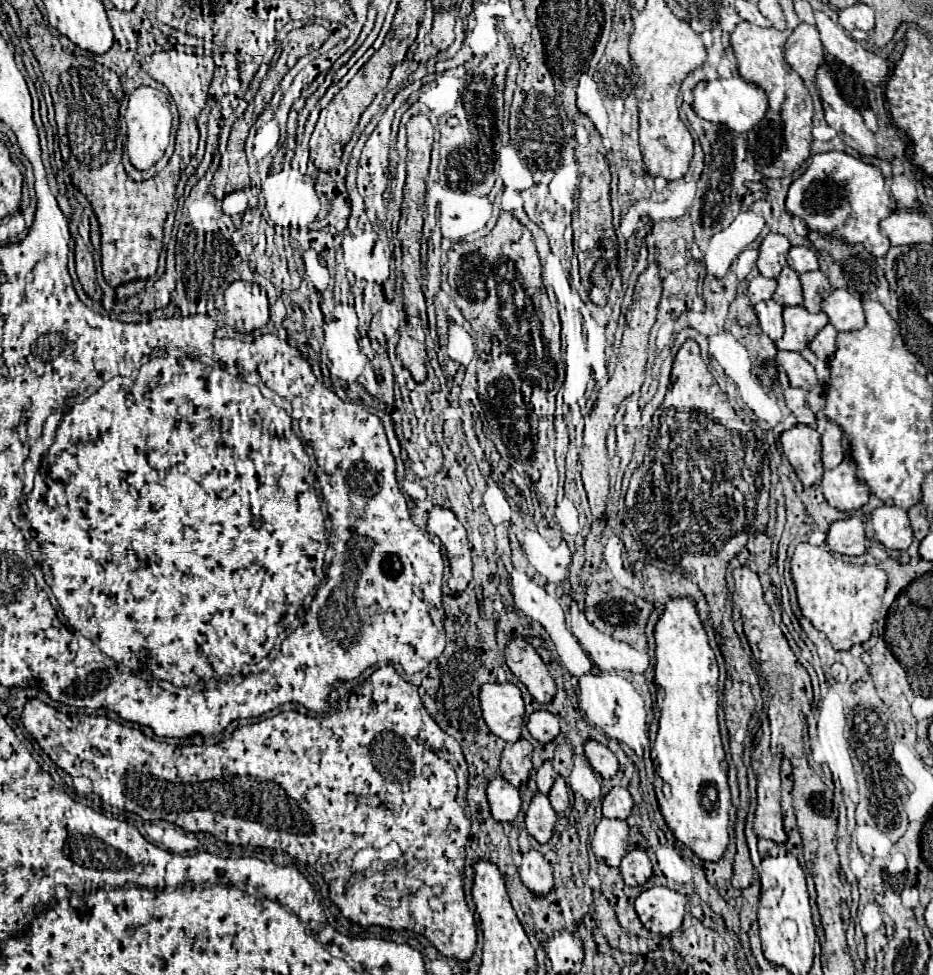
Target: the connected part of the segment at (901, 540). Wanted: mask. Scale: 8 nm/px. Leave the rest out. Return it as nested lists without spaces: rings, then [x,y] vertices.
[[[876,507],[872,511],[872,525],[876,531],[876,539],[888,547],[906,551],[912,543],[912,527],[908,521],[908,513],[900,507]]]

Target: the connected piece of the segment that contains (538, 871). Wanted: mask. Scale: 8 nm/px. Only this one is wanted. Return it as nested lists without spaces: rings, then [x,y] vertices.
[[[530,849],[522,855],[522,863],[518,867],[522,883],[536,895],[546,895],[552,885],[552,865],[544,859],[544,855],[536,849]]]

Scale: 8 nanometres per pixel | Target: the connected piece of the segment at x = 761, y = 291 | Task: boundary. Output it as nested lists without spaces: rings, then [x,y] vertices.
[[[758,275],[756,279],[750,281],[748,297],[750,297],[750,301],[756,305],[756,303],[760,303],[760,301],[772,299],[774,291],[776,291],[776,279],[766,279],[766,277]]]

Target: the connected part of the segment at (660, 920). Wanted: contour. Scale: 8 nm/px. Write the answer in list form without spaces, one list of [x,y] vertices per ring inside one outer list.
[[[650,887],[636,897],[634,907],[646,929],[670,935],[682,925],[686,899],[668,887]]]

